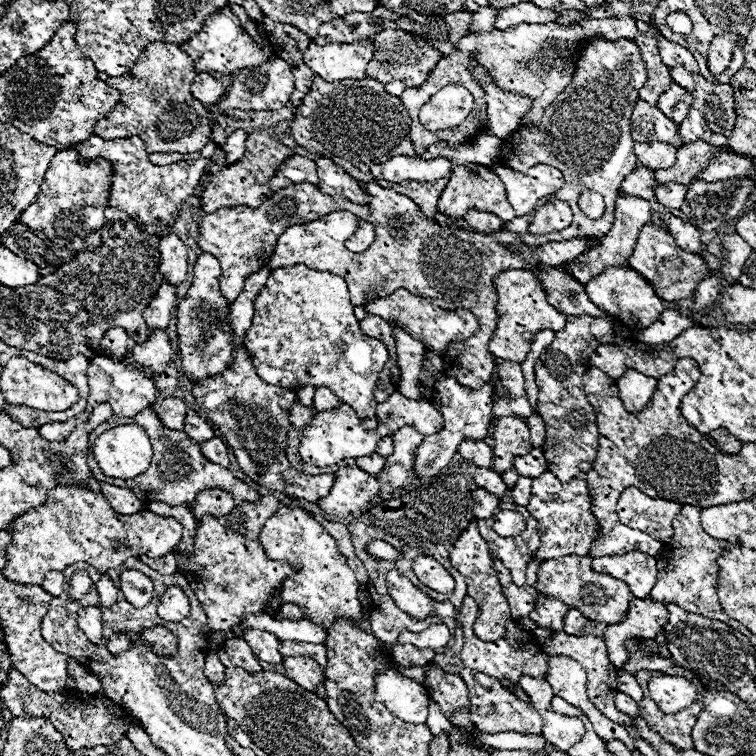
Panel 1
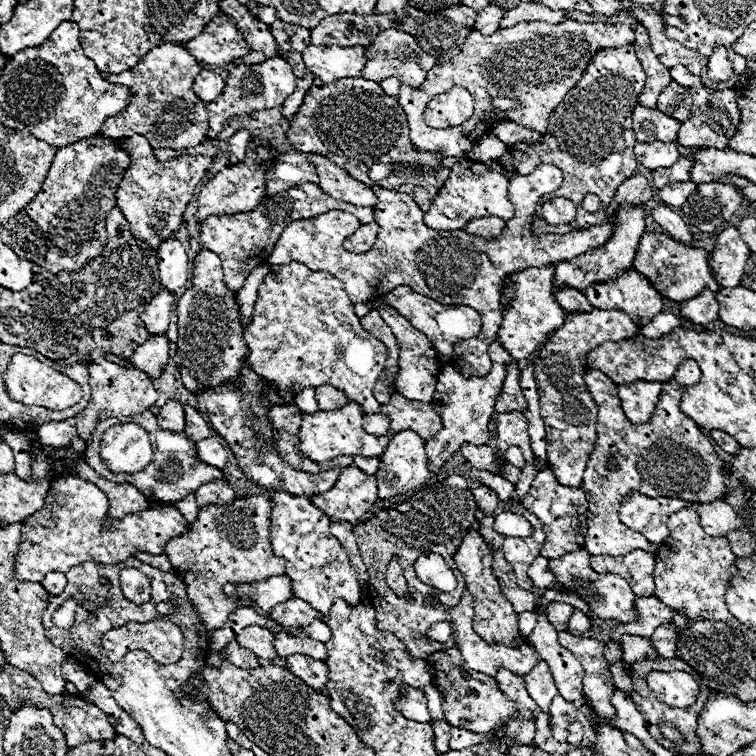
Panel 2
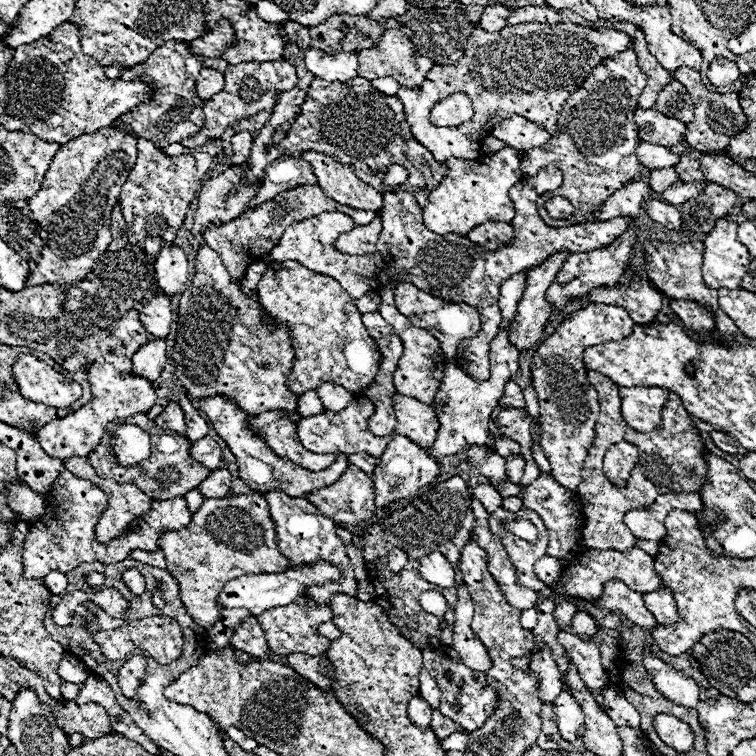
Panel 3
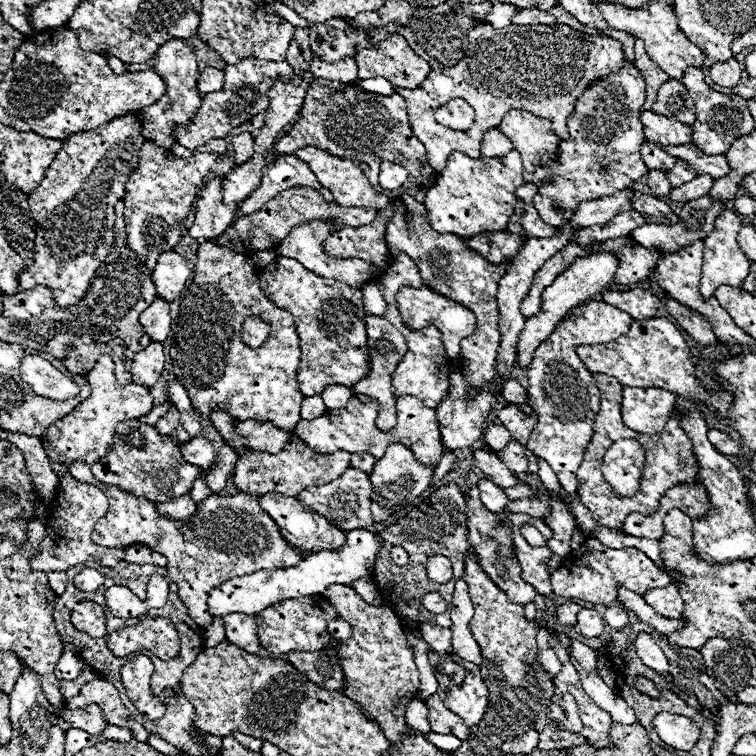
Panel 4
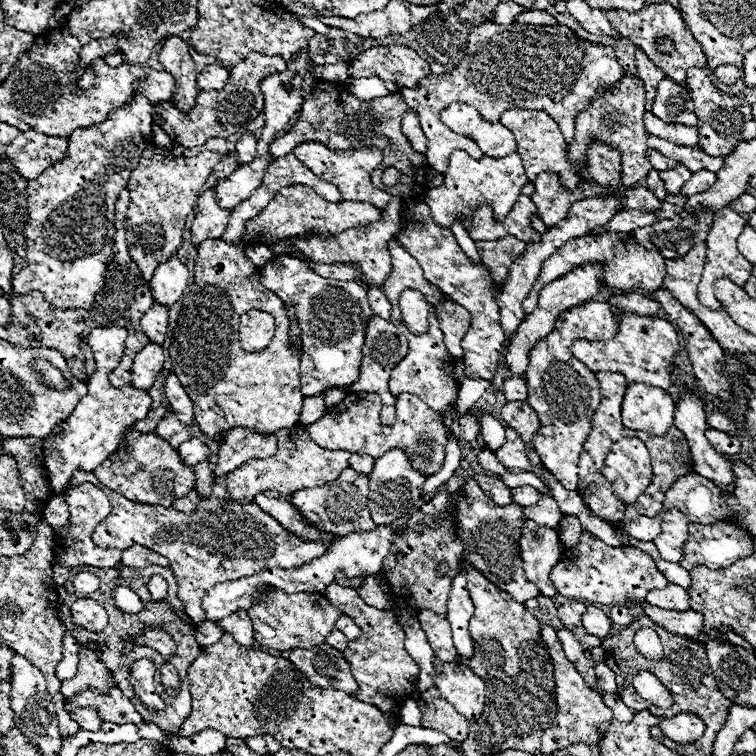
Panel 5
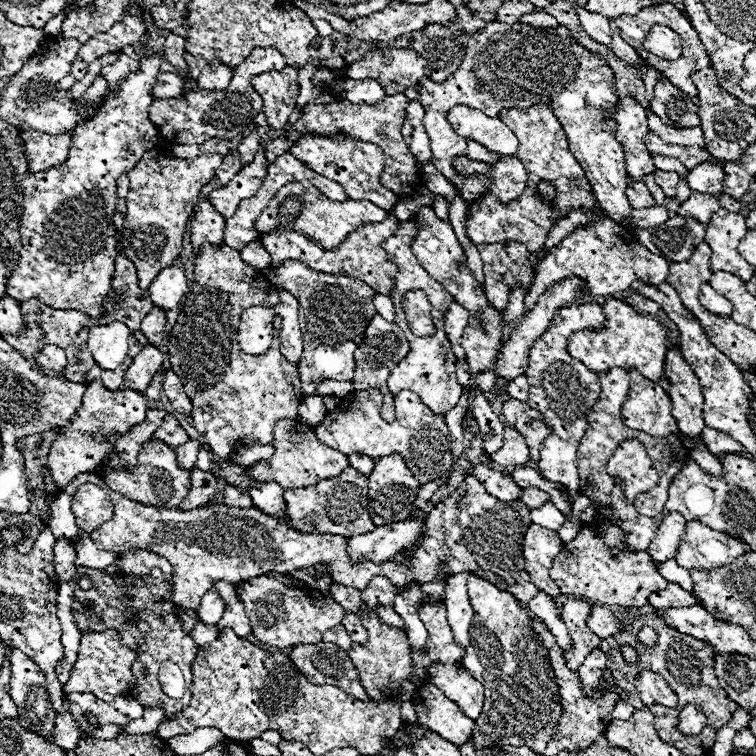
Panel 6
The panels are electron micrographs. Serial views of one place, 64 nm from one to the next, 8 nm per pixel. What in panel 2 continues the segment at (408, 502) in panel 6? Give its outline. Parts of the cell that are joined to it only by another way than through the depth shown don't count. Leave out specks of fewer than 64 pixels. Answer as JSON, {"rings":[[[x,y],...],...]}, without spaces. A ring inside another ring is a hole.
{"rings":[[[412,430],[394,434],[390,444],[386,446],[384,454],[380,456],[380,468],[374,476],[378,480],[378,498],[380,500],[398,498],[398,496],[404,496],[408,492],[418,490],[420,486],[424,486],[430,480],[430,470],[428,470],[428,458],[426,458],[422,438]]]}

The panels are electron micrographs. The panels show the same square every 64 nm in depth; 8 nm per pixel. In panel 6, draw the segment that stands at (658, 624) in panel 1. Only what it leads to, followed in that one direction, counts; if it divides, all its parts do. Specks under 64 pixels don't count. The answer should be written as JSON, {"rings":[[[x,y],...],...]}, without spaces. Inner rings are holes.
{"rings":[[[668,582],[668,588],[662,592],[650,594],[650,604],[654,608],[684,608],[684,606],[694,606],[694,598],[690,592],[686,592],[680,584]]]}

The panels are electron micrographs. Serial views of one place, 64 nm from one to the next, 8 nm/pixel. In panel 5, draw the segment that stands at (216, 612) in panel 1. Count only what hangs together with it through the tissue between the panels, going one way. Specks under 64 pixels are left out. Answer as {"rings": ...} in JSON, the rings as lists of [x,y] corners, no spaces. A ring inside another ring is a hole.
{"rings":[[[78,470],[70,486],[92,482],[102,488],[112,504],[112,512],[94,529],[92,539],[100,548],[120,548],[126,550],[134,544],[146,546],[168,558],[170,570],[176,576],[178,598],[182,600],[184,612],[198,624],[204,622],[202,598],[218,582],[238,580],[244,576],[254,576],[264,568],[284,568],[294,570],[310,560],[324,556],[332,542],[306,542],[282,528],[278,520],[262,512],[254,502],[238,504],[232,500],[204,498],[194,512],[174,512],[164,506],[140,504],[124,498],[122,494],[106,488],[92,472]]]}

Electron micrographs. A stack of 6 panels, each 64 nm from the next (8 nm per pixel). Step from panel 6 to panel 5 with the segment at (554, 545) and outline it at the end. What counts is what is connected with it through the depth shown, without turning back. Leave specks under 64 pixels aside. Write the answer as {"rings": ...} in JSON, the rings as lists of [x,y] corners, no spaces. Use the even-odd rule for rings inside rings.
{"rings":[[[524,520],[520,536],[520,556],[524,562],[524,572],[530,582],[534,582],[542,596],[554,598],[558,592],[550,582],[548,574],[560,558],[560,538],[556,530],[544,528],[532,520]],[[534,534],[538,540],[534,540]]]}

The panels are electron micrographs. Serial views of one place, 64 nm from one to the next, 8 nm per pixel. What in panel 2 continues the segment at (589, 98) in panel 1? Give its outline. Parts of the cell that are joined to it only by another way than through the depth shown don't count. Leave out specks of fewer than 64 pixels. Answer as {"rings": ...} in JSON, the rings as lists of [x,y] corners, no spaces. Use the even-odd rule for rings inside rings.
{"rings":[[[624,44],[622,48],[612,48],[612,50],[600,50],[590,66],[584,72],[584,78],[566,94],[566,100],[554,110],[554,116],[550,116],[550,126],[548,132],[544,134],[544,142],[540,144],[526,144],[518,143],[516,146],[510,148],[512,156],[514,156],[514,166],[520,174],[532,172],[538,164],[554,164],[564,172],[564,184],[562,188],[558,188],[552,196],[564,196],[568,200],[574,202],[576,206],[576,218],[568,224],[562,226],[542,226],[542,232],[554,232],[554,234],[564,234],[572,228],[590,228],[594,224],[604,224],[608,218],[606,216],[594,216],[590,212],[586,212],[582,208],[582,200],[586,194],[596,194],[602,202],[604,208],[608,208],[616,188],[628,180],[630,176],[634,176],[634,172],[638,172],[638,160],[634,156],[634,144],[636,144],[636,136],[632,130],[632,110],[638,104],[638,94],[642,92],[646,84],[646,74],[638,62],[636,50],[632,44]]]}

